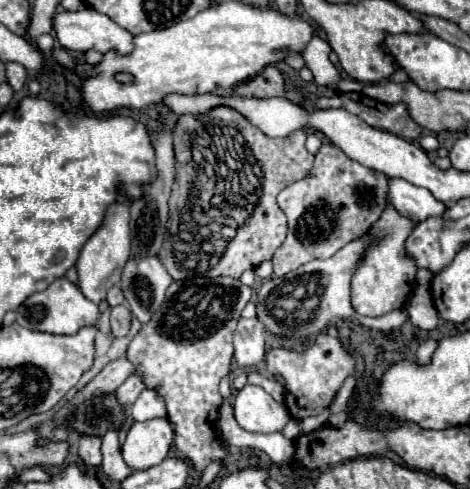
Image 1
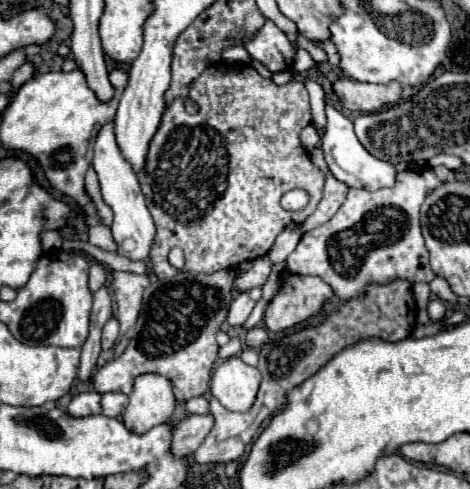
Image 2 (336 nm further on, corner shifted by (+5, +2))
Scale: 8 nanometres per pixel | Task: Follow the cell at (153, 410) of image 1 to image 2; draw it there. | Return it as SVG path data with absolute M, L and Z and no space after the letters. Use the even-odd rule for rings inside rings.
M119 392L103 394L103 400L101 400L103 414L109 416L109 418L117 418L117 416L121 416L123 410L127 408L127 402L129 402L129 398L127 398L125 394L119 394Z

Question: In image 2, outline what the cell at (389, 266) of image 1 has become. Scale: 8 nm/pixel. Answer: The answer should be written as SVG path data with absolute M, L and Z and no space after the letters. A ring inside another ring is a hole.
M425 168L425 170L399 172L397 182L391 190L367 192L367 190L351 188L339 212L329 222L325 222L323 226L311 230L311 234L305 234L301 238L297 248L291 252L291 258L287 258L289 270L301 276L319 276L323 282L327 282L333 288L333 292L343 302L363 296L367 292L367 286L371 284L389 284L397 278L403 278L411 284L431 282L435 274L429 266L429 254L419 228L419 208L425 202L425 196L441 184L443 182L435 176L435 172L431 168Z

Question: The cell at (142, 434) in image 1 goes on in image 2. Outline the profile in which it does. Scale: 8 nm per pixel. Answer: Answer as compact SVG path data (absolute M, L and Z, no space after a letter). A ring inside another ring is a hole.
M143 374L135 380L133 392L129 394L129 406L123 412L123 424L127 426L127 430L135 434L145 434L151 428L169 422L173 418L173 410L175 410L175 398L171 392L171 382L167 382L167 378L159 374Z

